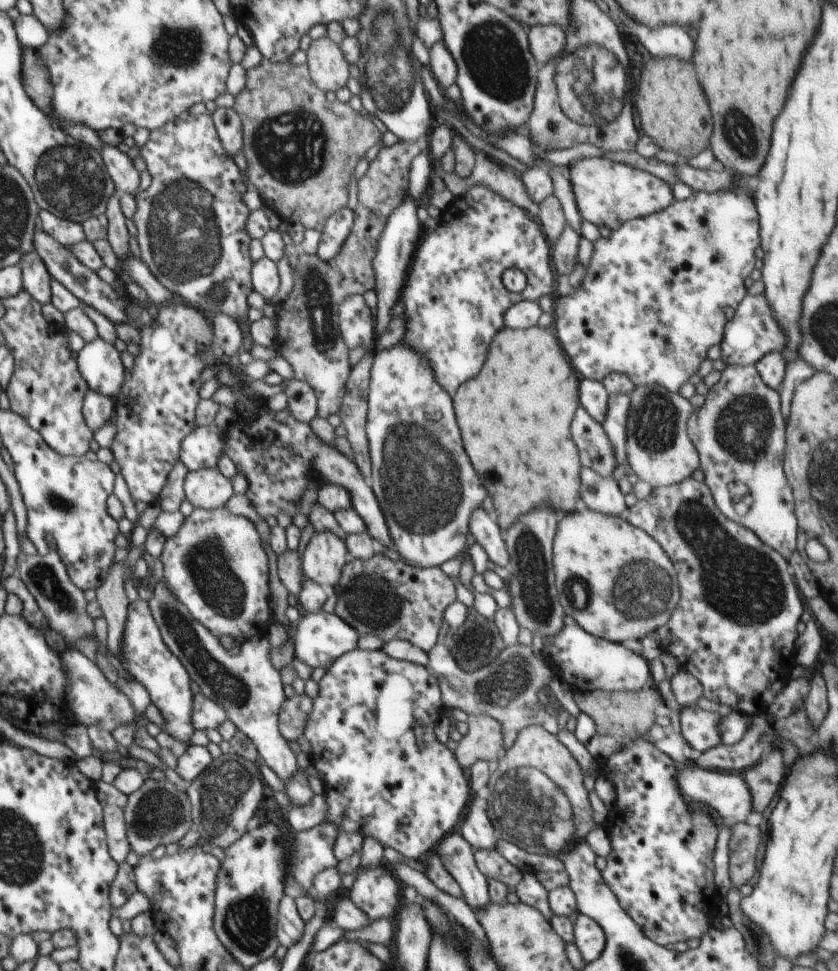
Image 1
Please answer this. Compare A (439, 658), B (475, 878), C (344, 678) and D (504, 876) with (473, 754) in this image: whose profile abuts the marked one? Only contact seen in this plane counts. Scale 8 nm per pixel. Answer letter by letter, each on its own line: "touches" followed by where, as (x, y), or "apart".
A: touches (496, 721)
B: apart
C: touches (459, 763)
D: apart

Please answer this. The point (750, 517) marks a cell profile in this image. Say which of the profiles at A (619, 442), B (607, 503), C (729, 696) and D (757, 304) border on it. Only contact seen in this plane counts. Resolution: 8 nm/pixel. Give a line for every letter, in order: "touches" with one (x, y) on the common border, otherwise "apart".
A: apart
B: apart
C: touches (742, 525)
D: touches (741, 366)

